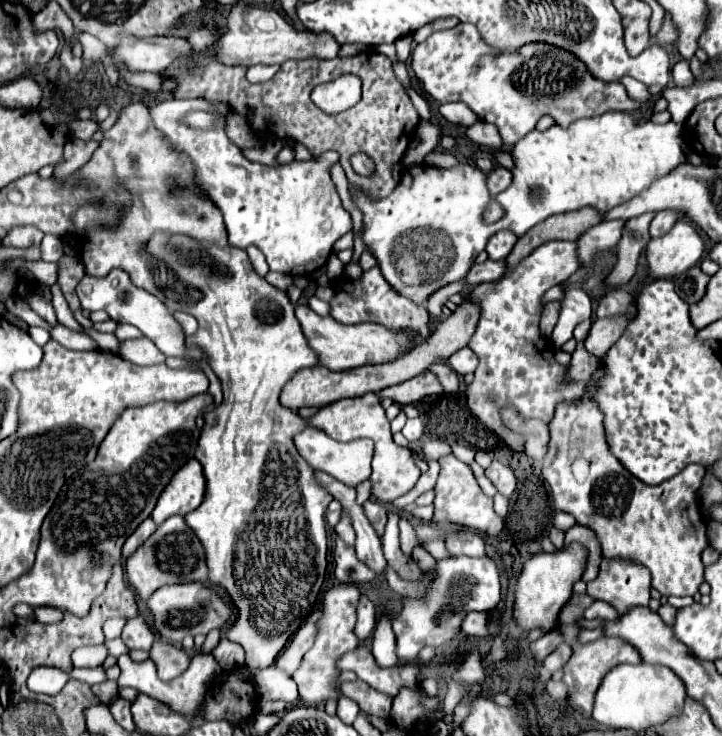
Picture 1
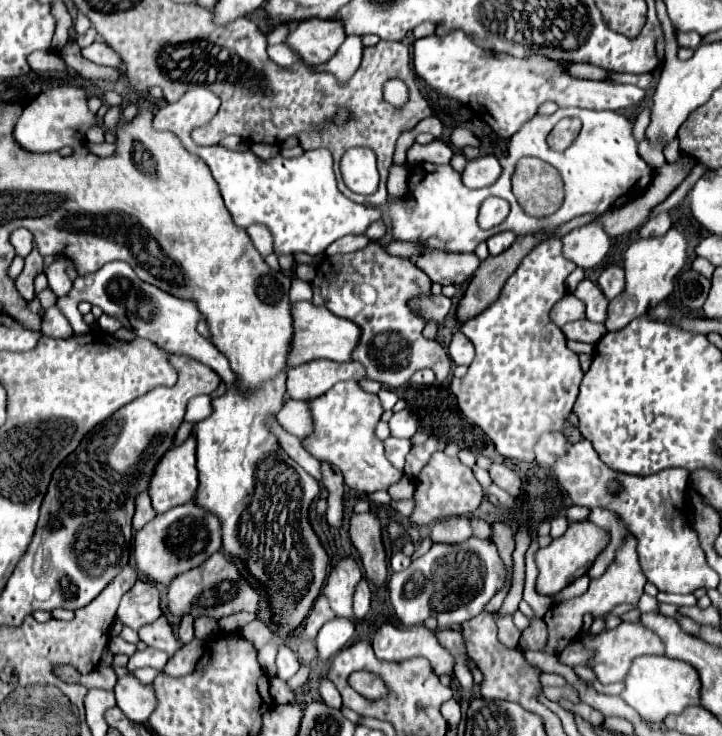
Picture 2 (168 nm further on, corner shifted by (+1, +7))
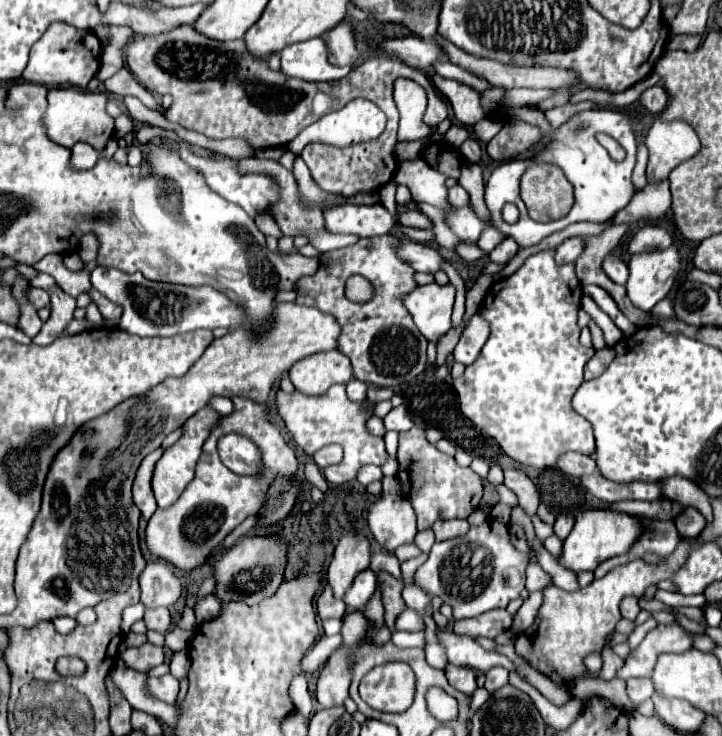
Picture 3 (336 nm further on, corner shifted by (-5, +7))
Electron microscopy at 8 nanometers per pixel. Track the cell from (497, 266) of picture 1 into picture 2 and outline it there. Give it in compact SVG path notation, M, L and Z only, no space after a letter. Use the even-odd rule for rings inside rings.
M435 250L433 254L421 254L415 264L425 270L431 282L459 286L475 274L481 260L475 254L437 254Z

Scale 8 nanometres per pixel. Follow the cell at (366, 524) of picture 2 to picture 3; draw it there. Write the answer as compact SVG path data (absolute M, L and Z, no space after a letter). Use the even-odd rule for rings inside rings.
M377 572L377 580L381 582L381 590L383 590L383 606L385 606L385 626L393 632L395 630L395 620L397 616L407 608L405 600L401 598L401 590L403 590L403 582L399 582L397 578L393 578L387 572Z

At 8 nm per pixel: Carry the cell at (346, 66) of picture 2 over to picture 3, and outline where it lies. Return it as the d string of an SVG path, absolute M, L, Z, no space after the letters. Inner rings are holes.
M313 38L285 48L281 52L281 70L285 76L295 76L307 82L319 82L319 80L341 80L349 74L351 68L329 64L325 40Z

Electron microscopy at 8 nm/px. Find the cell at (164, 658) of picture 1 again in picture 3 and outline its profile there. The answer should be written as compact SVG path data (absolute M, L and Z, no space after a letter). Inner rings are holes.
M151 608L145 612L145 624L147 628L153 628L161 634L167 634L167 630L171 628L171 616L167 608Z

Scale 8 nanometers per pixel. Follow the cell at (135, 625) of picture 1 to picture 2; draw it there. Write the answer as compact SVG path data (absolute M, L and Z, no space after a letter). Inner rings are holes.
M137 582L121 600L117 618L123 626L139 630L145 624L155 622L161 616L159 590L153 582Z

